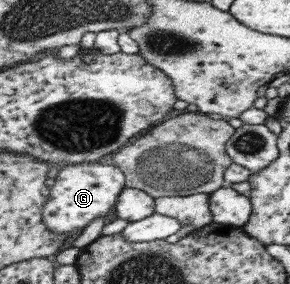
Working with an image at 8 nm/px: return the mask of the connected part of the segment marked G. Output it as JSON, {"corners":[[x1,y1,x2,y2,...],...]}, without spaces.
{"corners":[[97,161,62,165,61,173,50,188,51,198,45,204,45,224,57,235,74,237,92,220,105,217,115,205,119,191,124,188,124,177,119,167]]}

